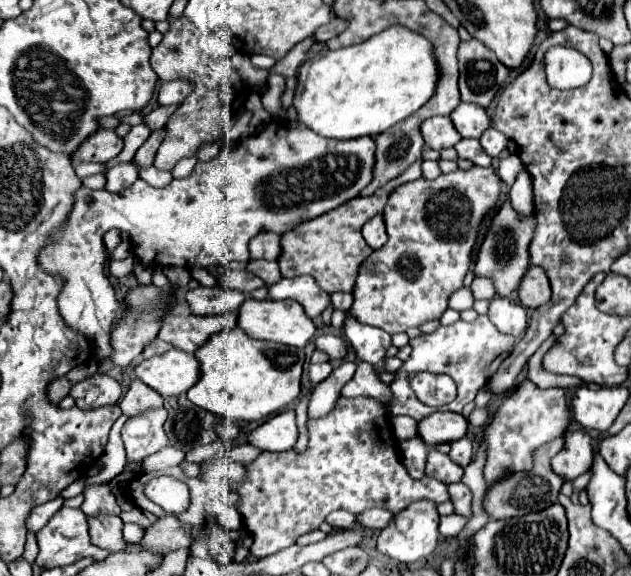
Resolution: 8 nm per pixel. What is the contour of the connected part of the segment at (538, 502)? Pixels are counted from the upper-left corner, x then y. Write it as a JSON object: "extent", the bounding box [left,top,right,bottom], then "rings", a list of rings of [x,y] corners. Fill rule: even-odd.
{"extent":[484,436,564,520],"rings":[[[564,436],[554,438],[554,442],[544,444],[542,448],[538,448],[538,452],[534,452],[534,468],[530,468],[530,472],[516,472],[514,476],[506,476],[506,480],[498,480],[498,484],[492,484],[484,498],[484,510],[494,520],[504,520],[504,518],[514,518],[514,516],[524,516],[528,512],[538,512],[554,504],[564,480],[552,472],[550,458],[556,452],[560,452],[562,446],[564,446]]]}

